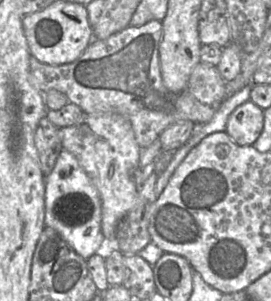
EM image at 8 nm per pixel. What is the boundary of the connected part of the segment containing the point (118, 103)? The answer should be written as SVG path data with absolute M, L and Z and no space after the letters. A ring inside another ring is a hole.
M152 20L142 26L128 26L106 39L93 39L81 56L71 63L49 65L31 55L31 81L41 92L54 89L65 94L69 102L78 105L85 114L115 113L126 117L132 125L136 142L141 148L146 148L159 139L160 134L170 125L186 120L195 124L208 123L227 98L226 81L217 67L203 62L193 68L182 92L171 93L167 90L163 84L159 59L162 34L162 22Z

